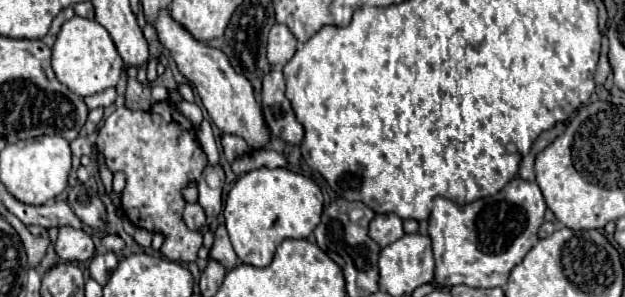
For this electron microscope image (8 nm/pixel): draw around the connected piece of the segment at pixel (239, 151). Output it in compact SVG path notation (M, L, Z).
M223 135L221 145L223 145L225 159L229 163L233 163L237 157L243 157L245 153L249 153L249 145L239 135Z

